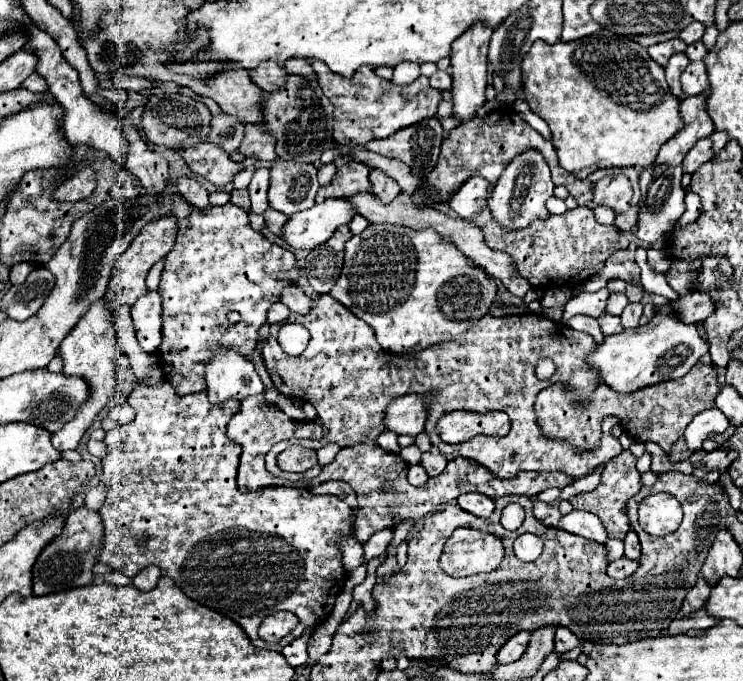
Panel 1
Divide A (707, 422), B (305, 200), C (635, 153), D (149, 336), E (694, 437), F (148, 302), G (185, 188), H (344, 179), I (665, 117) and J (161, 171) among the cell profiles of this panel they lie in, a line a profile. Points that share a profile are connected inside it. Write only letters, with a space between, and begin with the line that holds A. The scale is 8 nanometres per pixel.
A E
B
C I
D F
G
H
J

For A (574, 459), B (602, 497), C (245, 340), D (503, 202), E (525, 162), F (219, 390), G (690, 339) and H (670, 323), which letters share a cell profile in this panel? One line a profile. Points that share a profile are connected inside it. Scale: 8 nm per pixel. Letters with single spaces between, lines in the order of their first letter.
A
B
C
D E
F
G H

